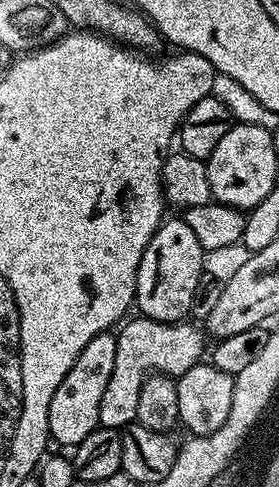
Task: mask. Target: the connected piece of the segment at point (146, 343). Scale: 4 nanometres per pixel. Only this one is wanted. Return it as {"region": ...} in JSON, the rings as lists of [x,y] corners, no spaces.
{"region":[[[141,315],[132,317],[116,333],[116,359],[112,366],[112,375],[108,378],[108,387],[100,398],[98,424],[103,429],[121,431],[127,425],[135,424],[141,385],[145,383],[152,371],[157,370],[159,374],[177,379],[184,375],[184,371],[199,364],[204,357],[204,349],[202,353],[204,333],[199,326],[198,330],[196,326],[190,325],[194,323],[157,321]]]}

